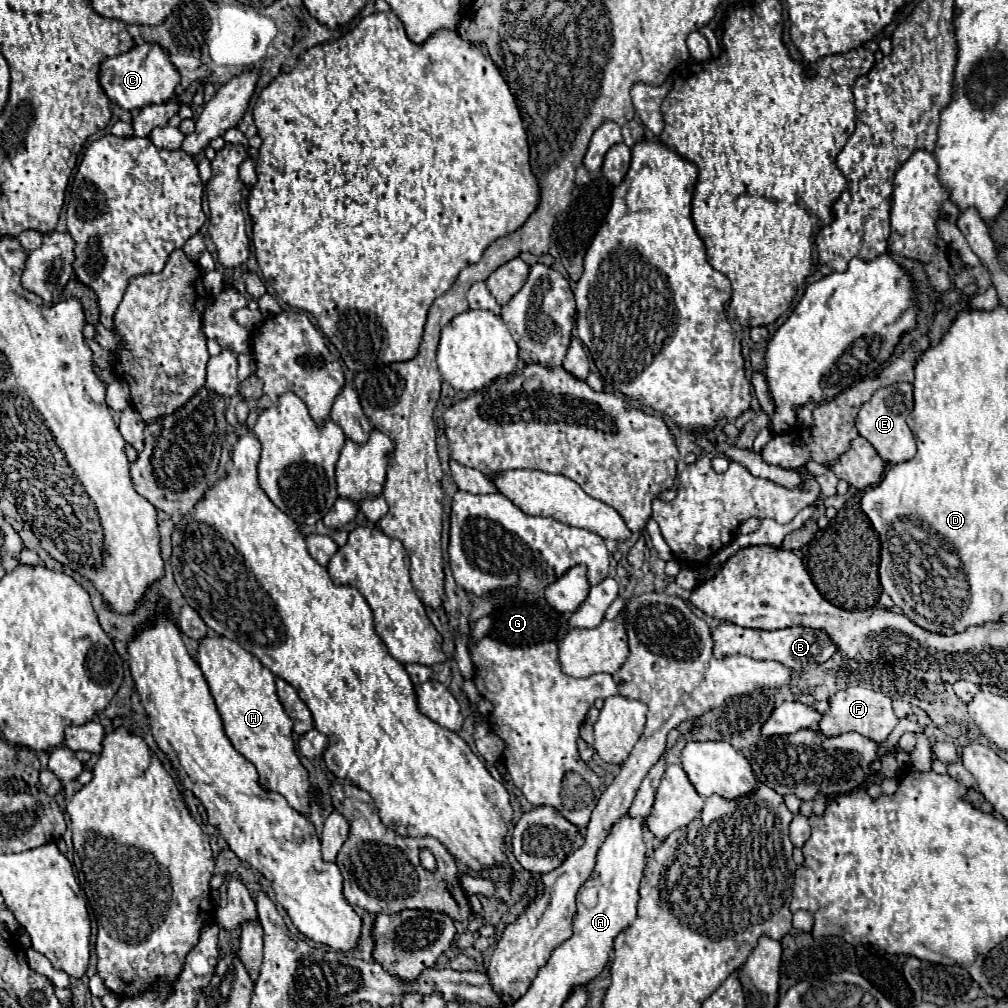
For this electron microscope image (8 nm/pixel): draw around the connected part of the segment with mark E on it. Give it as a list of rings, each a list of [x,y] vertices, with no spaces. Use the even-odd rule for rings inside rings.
[[[894,383],[888,387],[882,387],[872,395],[868,403],[860,409],[856,417],[856,429],[858,433],[870,441],[870,445],[876,449],[876,453],[888,463],[888,465],[898,465],[916,453],[916,443],[910,427],[906,425],[906,417],[912,411],[912,385],[910,383]]]

